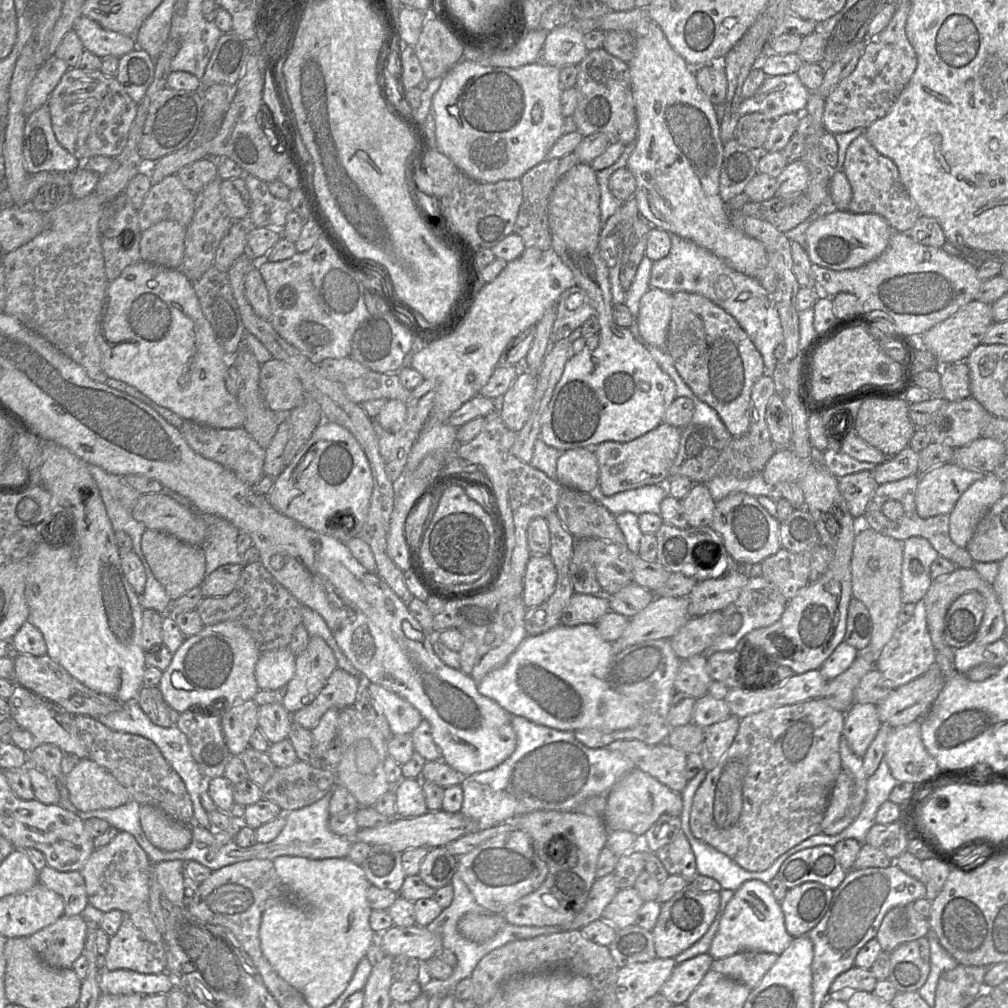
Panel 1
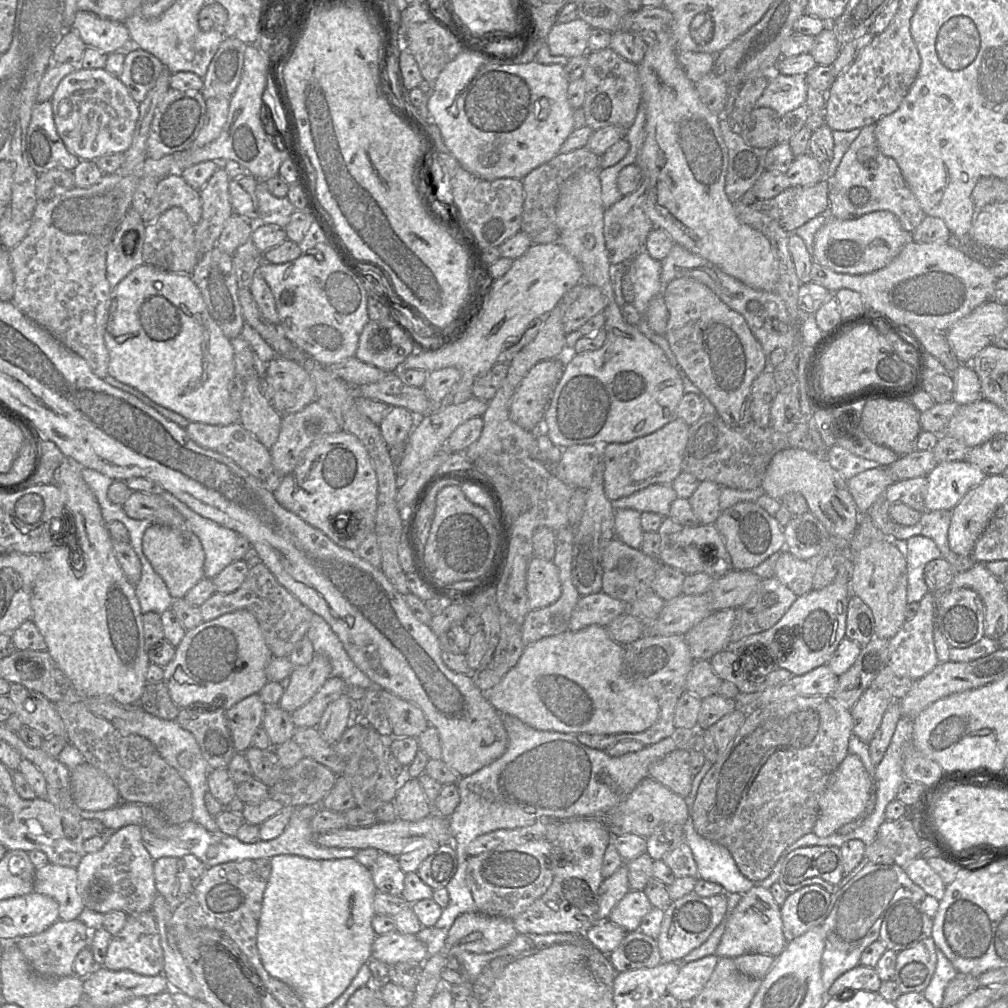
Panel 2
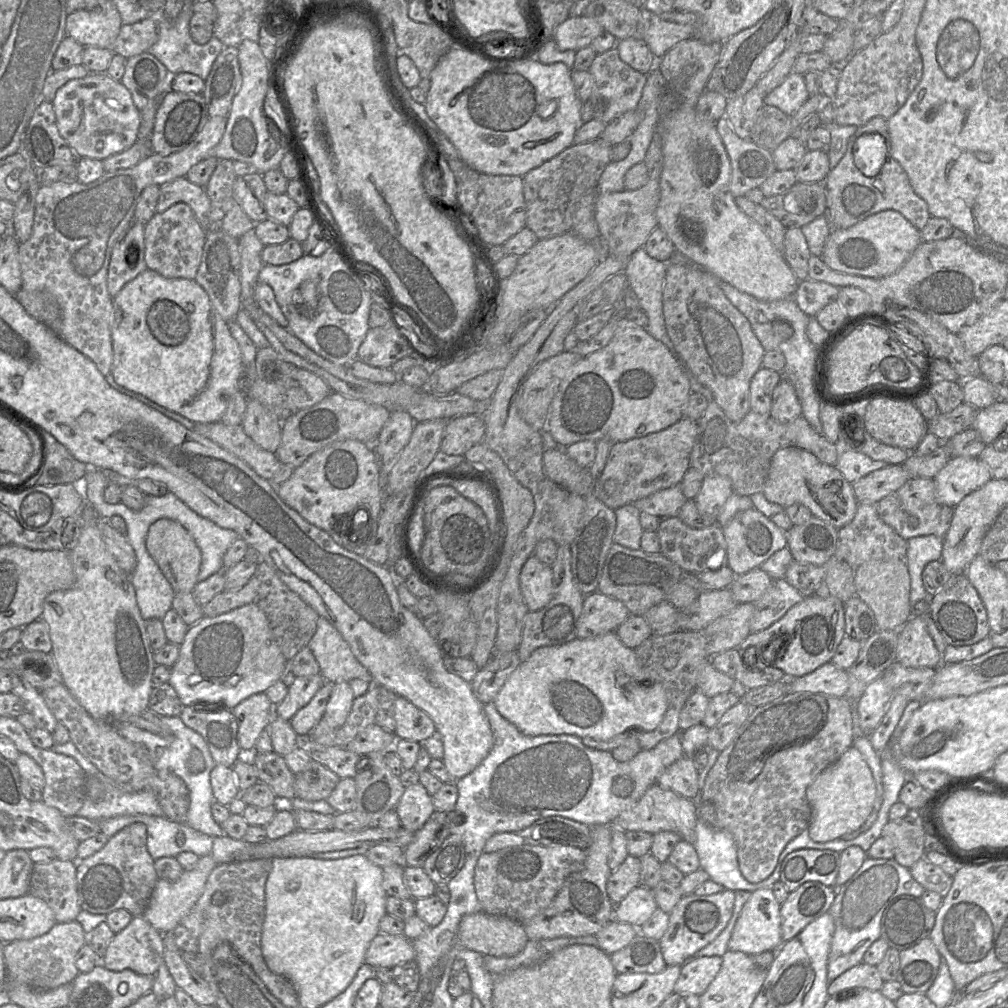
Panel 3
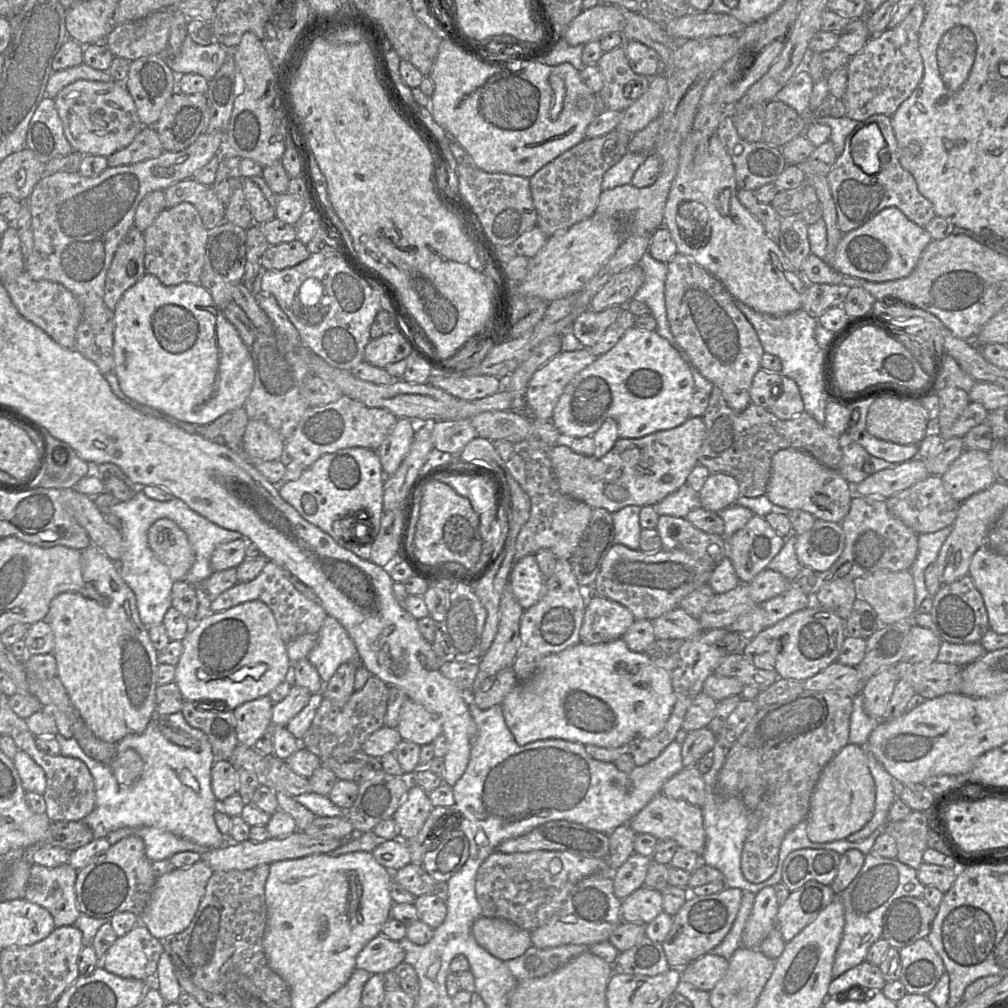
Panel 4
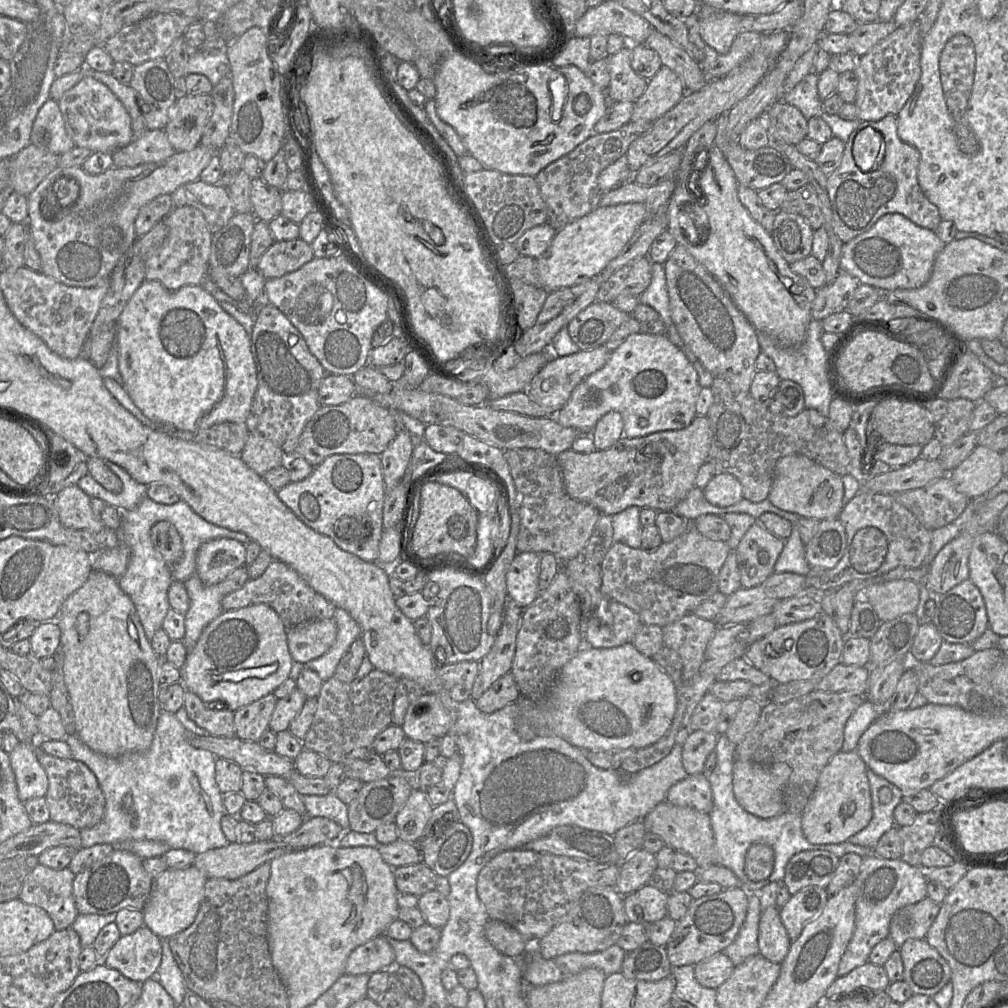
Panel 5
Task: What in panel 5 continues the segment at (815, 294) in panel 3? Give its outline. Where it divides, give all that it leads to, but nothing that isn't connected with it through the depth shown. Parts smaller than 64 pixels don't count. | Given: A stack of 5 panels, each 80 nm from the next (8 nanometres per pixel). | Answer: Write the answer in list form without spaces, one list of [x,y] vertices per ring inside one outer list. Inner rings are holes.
[[[840,271],[837,278],[817,289],[812,303],[812,319],[822,321],[827,316],[847,309],[859,280],[847,272]]]

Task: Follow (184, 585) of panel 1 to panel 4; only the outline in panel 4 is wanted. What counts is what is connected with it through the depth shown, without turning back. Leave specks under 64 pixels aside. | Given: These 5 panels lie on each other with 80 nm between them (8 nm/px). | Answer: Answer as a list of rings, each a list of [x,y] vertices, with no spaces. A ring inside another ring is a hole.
[[[159,519],[148,530],[148,544],[159,561],[168,568],[173,581],[184,581],[195,561],[195,553],[185,531],[171,519]]]

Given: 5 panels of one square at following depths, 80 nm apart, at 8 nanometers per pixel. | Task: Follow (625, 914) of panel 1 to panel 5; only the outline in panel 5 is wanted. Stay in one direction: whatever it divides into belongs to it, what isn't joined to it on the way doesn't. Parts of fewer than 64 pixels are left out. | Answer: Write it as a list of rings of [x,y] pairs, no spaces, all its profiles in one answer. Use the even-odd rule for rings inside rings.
[[[648,884],[623,896],[624,908],[629,922],[654,923],[668,916],[668,892]]]

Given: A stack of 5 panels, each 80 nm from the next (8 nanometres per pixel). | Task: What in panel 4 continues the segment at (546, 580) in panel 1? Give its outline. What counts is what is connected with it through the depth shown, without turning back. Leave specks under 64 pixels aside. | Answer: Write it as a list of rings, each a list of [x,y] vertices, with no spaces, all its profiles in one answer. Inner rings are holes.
[[[530,554],[513,565],[509,575],[509,588],[526,610],[541,598],[545,581],[536,555]]]

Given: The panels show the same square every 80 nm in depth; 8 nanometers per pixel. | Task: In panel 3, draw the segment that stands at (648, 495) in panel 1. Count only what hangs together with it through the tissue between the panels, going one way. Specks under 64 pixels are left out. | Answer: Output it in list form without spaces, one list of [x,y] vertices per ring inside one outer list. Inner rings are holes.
[[[679,483],[629,504],[635,505],[641,512],[664,519],[667,517],[678,517],[679,510],[686,501],[687,498],[683,494]]]

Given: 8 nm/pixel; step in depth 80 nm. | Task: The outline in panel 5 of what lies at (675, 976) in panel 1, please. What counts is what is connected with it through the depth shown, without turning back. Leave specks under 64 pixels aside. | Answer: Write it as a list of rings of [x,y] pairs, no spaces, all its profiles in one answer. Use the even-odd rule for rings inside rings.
[[[719,952],[695,964],[694,968],[695,978],[700,985],[717,989],[730,977],[735,965],[723,952]]]

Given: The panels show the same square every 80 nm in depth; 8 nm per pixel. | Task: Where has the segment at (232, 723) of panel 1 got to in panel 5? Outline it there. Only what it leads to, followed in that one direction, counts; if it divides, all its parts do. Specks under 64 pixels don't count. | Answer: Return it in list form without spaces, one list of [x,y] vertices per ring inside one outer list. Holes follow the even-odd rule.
[[[270,693],[259,700],[234,712],[236,737],[257,742],[269,729],[269,722],[275,708],[276,697]]]

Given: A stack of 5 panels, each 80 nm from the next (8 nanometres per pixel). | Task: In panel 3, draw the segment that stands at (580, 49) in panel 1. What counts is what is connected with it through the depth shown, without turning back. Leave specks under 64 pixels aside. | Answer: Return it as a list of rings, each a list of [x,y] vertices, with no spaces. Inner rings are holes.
[[[582,15],[567,18],[555,30],[553,40],[561,51],[578,51],[590,46],[604,28],[593,18]]]

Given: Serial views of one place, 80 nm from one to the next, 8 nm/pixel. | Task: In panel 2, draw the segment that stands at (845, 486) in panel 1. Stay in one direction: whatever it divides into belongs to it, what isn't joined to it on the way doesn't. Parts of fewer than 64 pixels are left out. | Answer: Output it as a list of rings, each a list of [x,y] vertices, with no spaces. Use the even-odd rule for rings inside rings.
[[[886,467],[873,468],[847,480],[848,489],[860,514],[866,514],[892,483],[894,480]]]

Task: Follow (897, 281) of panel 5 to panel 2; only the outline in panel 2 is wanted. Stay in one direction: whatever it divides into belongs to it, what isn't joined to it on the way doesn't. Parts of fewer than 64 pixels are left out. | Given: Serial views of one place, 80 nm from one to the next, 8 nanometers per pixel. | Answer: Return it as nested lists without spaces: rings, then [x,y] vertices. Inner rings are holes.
[[[889,211],[870,212],[846,220],[829,217],[815,235],[813,260],[838,273],[871,273],[888,265],[910,240],[910,234]]]

